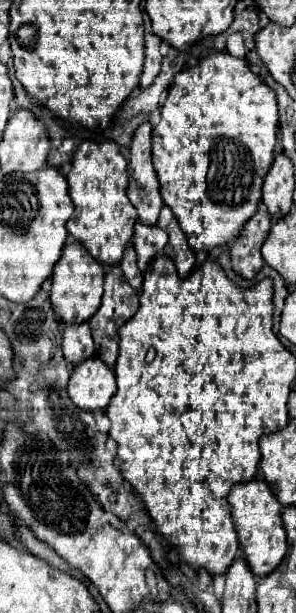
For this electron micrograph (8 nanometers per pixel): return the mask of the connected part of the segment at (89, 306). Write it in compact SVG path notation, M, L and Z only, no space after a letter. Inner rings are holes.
M71 242L61 252L61 258L57 260L57 266L53 266L51 274L51 304L59 320L63 322L85 322L89 320L97 306L101 304L103 296L103 266L85 250L81 242Z

